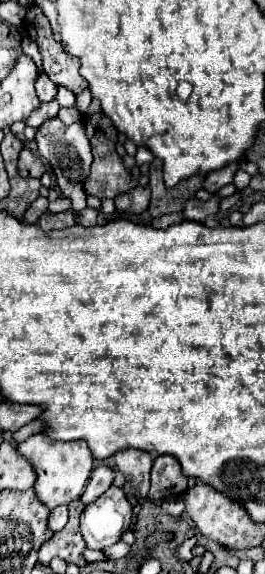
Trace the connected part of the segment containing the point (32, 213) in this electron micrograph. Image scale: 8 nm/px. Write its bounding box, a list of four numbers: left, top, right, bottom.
[23,196,47,224]

